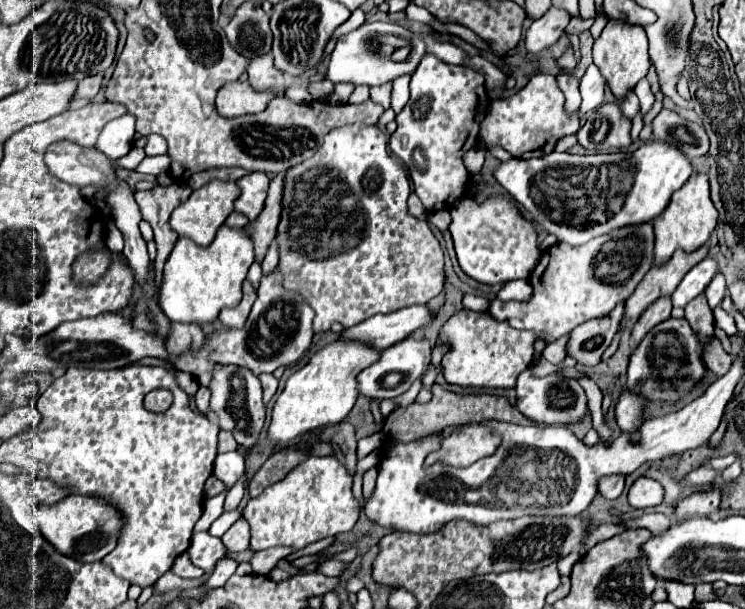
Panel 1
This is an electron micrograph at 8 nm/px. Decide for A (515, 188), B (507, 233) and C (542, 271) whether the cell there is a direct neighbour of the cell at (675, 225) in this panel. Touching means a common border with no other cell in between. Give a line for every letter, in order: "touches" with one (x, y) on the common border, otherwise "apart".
A: touches (670, 198)
B: apart
C: touches (654, 243)

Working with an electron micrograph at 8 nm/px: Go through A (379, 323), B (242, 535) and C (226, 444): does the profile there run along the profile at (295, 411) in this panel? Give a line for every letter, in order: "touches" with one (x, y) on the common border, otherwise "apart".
A: touches (362, 342)
B: apart
C: apart

